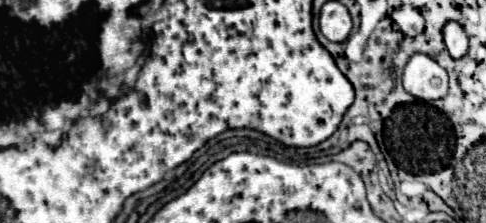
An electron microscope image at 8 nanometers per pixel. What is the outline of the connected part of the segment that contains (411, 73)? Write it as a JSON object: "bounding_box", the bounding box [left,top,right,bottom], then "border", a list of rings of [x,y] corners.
{"bounding_box":[403,54,447,102],"border":[[[413,54],[403,72],[403,88],[419,100],[431,102],[447,94],[447,72],[427,54]]]}

